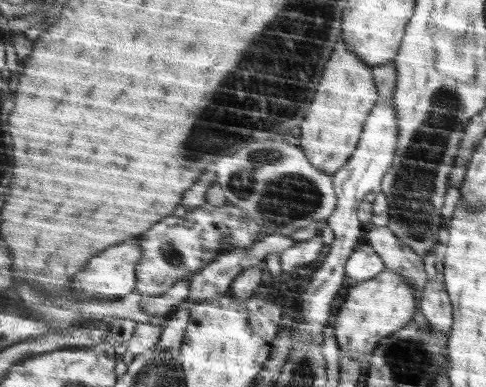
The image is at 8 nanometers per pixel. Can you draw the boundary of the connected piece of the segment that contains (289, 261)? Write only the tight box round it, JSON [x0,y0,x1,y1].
[279,229,325,273]

